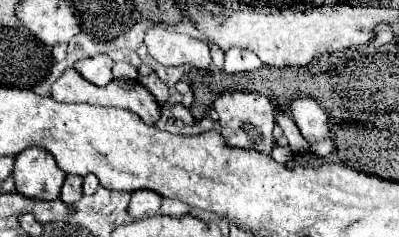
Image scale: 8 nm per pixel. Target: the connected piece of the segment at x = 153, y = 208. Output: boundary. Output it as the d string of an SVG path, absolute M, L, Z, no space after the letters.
M136 190L132 192L132 200L128 204L128 214L132 218L148 218L158 214L162 206L162 196L152 190Z

